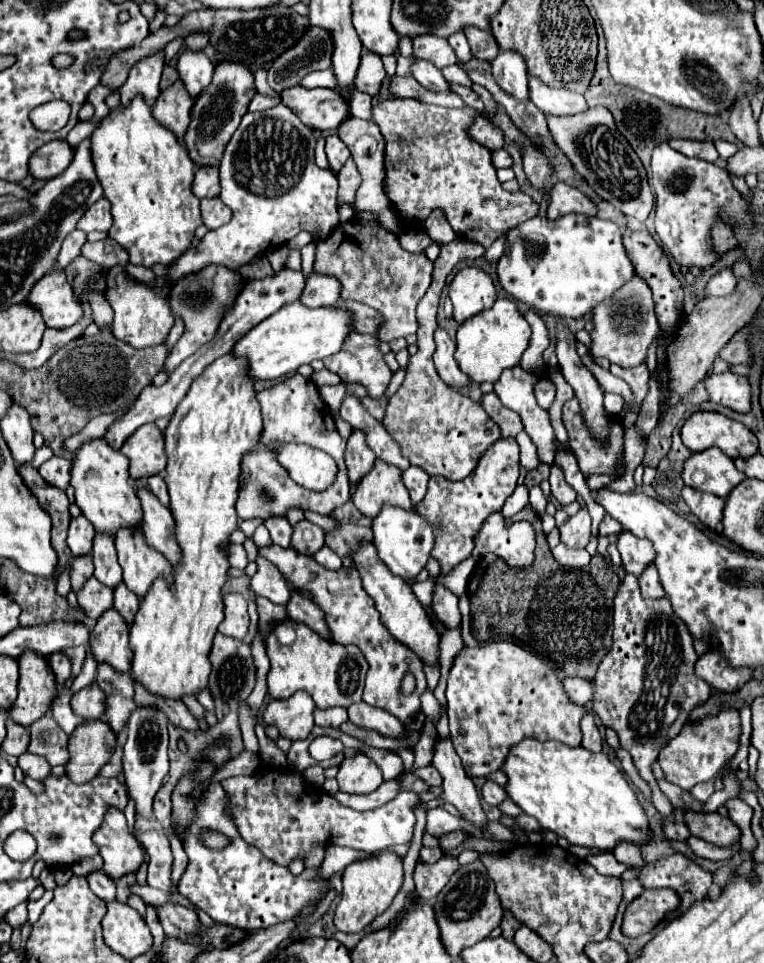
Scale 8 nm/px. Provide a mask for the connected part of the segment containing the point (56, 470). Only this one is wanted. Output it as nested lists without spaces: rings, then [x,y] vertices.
[[[51,457],[49,461],[45,461],[41,467],[39,467],[39,473],[41,477],[53,485],[53,487],[59,487],[59,489],[67,489],[69,485],[69,475],[71,471],[71,461],[65,459],[65,457]]]

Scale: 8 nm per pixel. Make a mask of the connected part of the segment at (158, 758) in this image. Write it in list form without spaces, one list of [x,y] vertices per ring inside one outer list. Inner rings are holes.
[[[137,709],[127,727],[127,743],[123,753],[123,775],[129,799],[135,801],[135,815],[153,819],[153,797],[169,771],[167,759],[167,717],[157,709]]]

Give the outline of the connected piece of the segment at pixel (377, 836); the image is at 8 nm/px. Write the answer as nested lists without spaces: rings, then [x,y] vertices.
[[[261,767],[255,775],[229,777],[223,779],[221,785],[231,797],[231,811],[241,837],[281,865],[289,865],[297,855],[307,855],[313,843],[343,845],[373,855],[391,845],[405,845],[413,837],[413,805],[419,803],[419,799],[409,791],[399,791],[389,803],[377,809],[355,811],[343,807],[329,795],[317,797],[305,791],[303,781],[289,769]]]

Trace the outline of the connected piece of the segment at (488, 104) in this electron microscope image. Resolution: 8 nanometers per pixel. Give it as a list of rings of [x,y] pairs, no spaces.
[[[473,83],[473,87],[471,87],[475,93],[479,93],[481,95],[481,99],[483,99],[483,103],[485,103],[485,113],[491,113],[491,111],[495,111],[495,101],[493,101],[493,97],[491,97],[491,93],[485,89],[485,87],[481,87],[481,85],[475,85]]]

